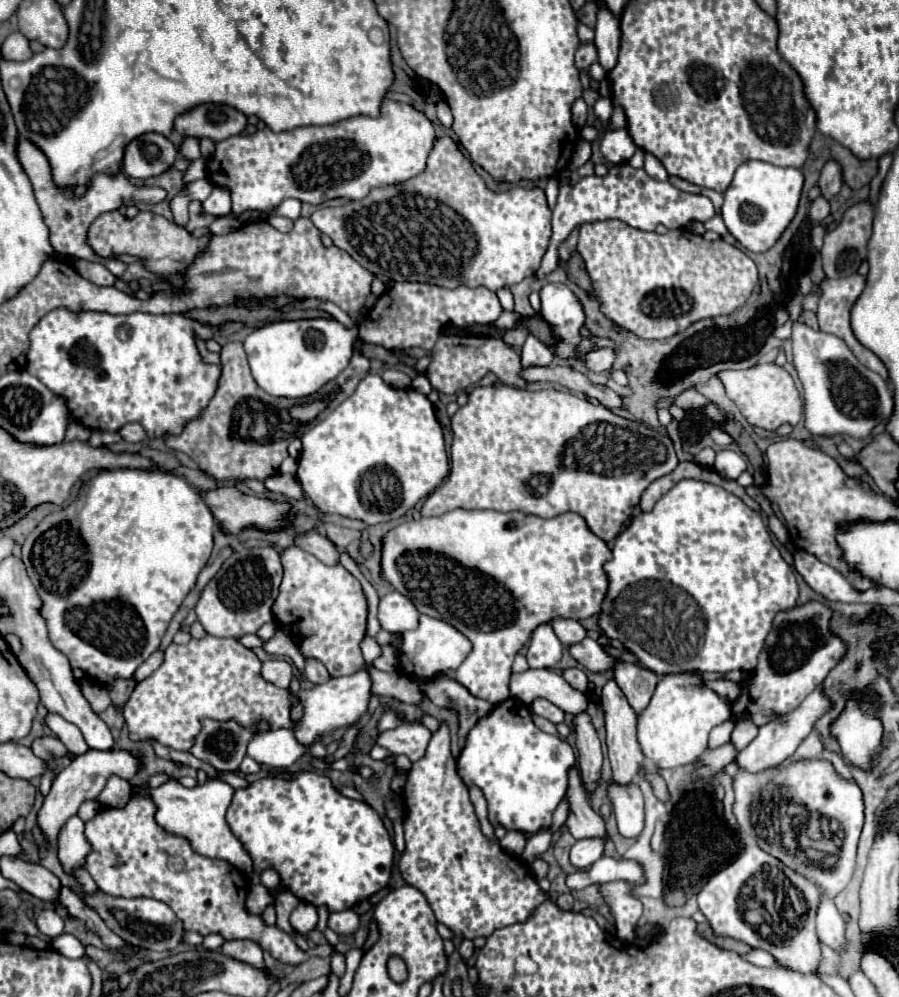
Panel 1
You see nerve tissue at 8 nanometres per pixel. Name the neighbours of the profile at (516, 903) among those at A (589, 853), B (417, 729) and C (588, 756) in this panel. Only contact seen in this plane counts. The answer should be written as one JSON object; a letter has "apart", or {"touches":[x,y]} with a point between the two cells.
{"A":"apart","B":{"touches":[425,750]},"C":"apart"}

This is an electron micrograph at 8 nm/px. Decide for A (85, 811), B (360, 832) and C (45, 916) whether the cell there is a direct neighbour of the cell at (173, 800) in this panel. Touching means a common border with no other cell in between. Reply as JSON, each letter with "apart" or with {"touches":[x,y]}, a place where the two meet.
{"A":"apart","B":{"touches":[235,834]},"C":"apart"}

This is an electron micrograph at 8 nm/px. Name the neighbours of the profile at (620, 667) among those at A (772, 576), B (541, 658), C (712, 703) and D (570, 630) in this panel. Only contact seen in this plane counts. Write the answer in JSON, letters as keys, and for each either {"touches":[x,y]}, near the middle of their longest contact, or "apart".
{"A":{"touches":[649,669]},"B":"apart","C":{"touches":[651,696]},"D":"apart"}

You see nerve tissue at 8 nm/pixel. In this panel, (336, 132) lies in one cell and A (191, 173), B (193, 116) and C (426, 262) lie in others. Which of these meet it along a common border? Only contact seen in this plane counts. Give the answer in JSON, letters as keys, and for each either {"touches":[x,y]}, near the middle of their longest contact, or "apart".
{"A":{"touches":[206,168]},"B":{"touches":[229,136]},"C":{"touches":[397,182]}}

